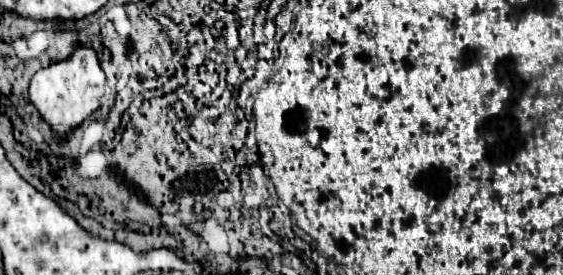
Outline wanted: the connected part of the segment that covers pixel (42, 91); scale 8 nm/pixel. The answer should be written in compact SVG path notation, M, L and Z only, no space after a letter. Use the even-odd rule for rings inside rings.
M77 45L67 59L53 61L49 67L39 69L33 75L29 95L31 103L39 109L43 119L53 127L53 131L63 137L97 109L97 99L103 95L103 89L105 73L101 69L99 53L93 47Z

